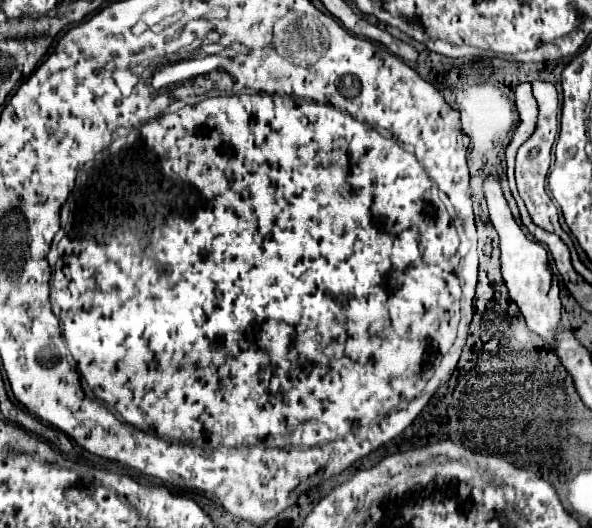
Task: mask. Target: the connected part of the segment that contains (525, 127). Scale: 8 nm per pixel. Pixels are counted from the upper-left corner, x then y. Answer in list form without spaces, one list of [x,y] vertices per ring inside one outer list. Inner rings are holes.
[[[528,82],[518,84],[518,86],[514,88],[514,104],[516,104],[520,122],[518,122],[518,126],[514,128],[512,140],[510,140],[510,144],[508,144],[508,148],[506,148],[506,162],[508,162],[508,164],[514,162],[516,150],[528,140],[528,136],[534,132],[534,126],[536,126],[538,106],[536,106],[536,100],[534,100],[534,96],[532,96],[532,86],[530,86]]]

